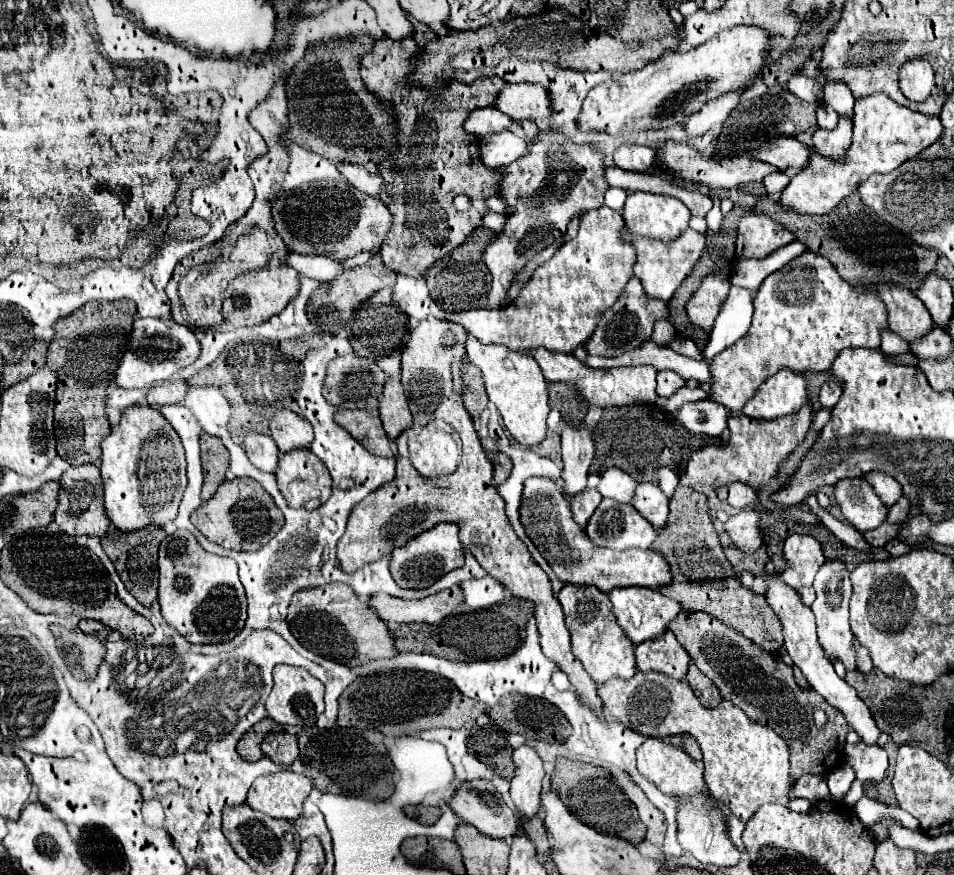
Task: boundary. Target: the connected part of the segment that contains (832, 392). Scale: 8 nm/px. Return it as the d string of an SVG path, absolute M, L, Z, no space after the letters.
M827 380L823 386L824 388L821 388L821 392L819 394L819 401L822 405L822 408L832 409L842 395L841 384L840 388L836 388L836 384L832 386L832 384L828 384Z

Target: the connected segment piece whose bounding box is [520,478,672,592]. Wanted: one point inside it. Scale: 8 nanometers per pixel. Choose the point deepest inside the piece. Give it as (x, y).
(545, 515)

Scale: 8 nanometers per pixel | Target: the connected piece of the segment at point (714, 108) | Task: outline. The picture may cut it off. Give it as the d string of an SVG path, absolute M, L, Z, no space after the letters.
M744 86L736 92L726 92L724 96L718 96L716 100L710 100L708 104L704 104L696 114L690 116L690 120L686 124L686 130L694 136L696 130L700 134L700 132L710 130L716 124L722 124L728 118L728 114L738 106L738 100L740 100L740 96L746 88L748 86Z

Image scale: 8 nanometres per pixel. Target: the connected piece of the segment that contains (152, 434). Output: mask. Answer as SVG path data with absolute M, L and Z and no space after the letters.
M132 406L128 408L124 414L122 414L122 420L120 424L116 424L110 432L110 436L106 440L102 440L102 466L100 466L100 474L102 474L102 482L104 482L104 508L106 508L106 516L108 520L112 522L112 526L120 532L138 532L140 528L146 528L146 526L164 526L166 522L174 520L176 514L178 514L178 506L180 506L180 498L186 490L186 460L182 460L182 444L180 444L180 438L178 434L172 430L172 426L152 408L148 406Z

